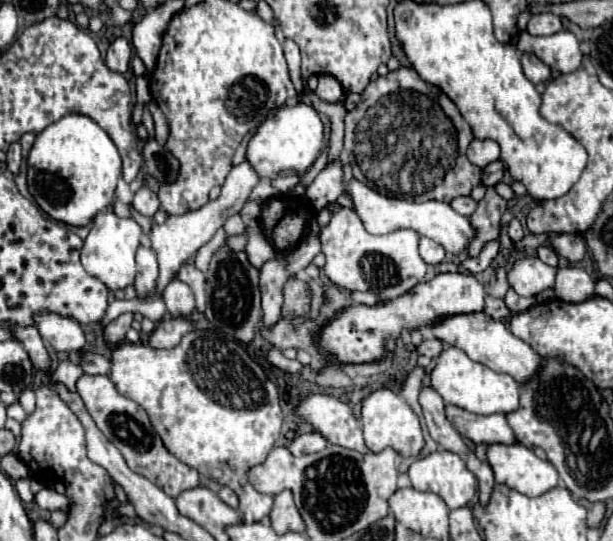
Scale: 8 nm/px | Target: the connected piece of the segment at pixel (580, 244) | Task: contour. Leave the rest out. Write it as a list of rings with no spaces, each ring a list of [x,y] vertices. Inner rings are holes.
[[[557,234],[551,242],[555,252],[569,262],[581,262],[585,256],[585,242],[577,234]]]

